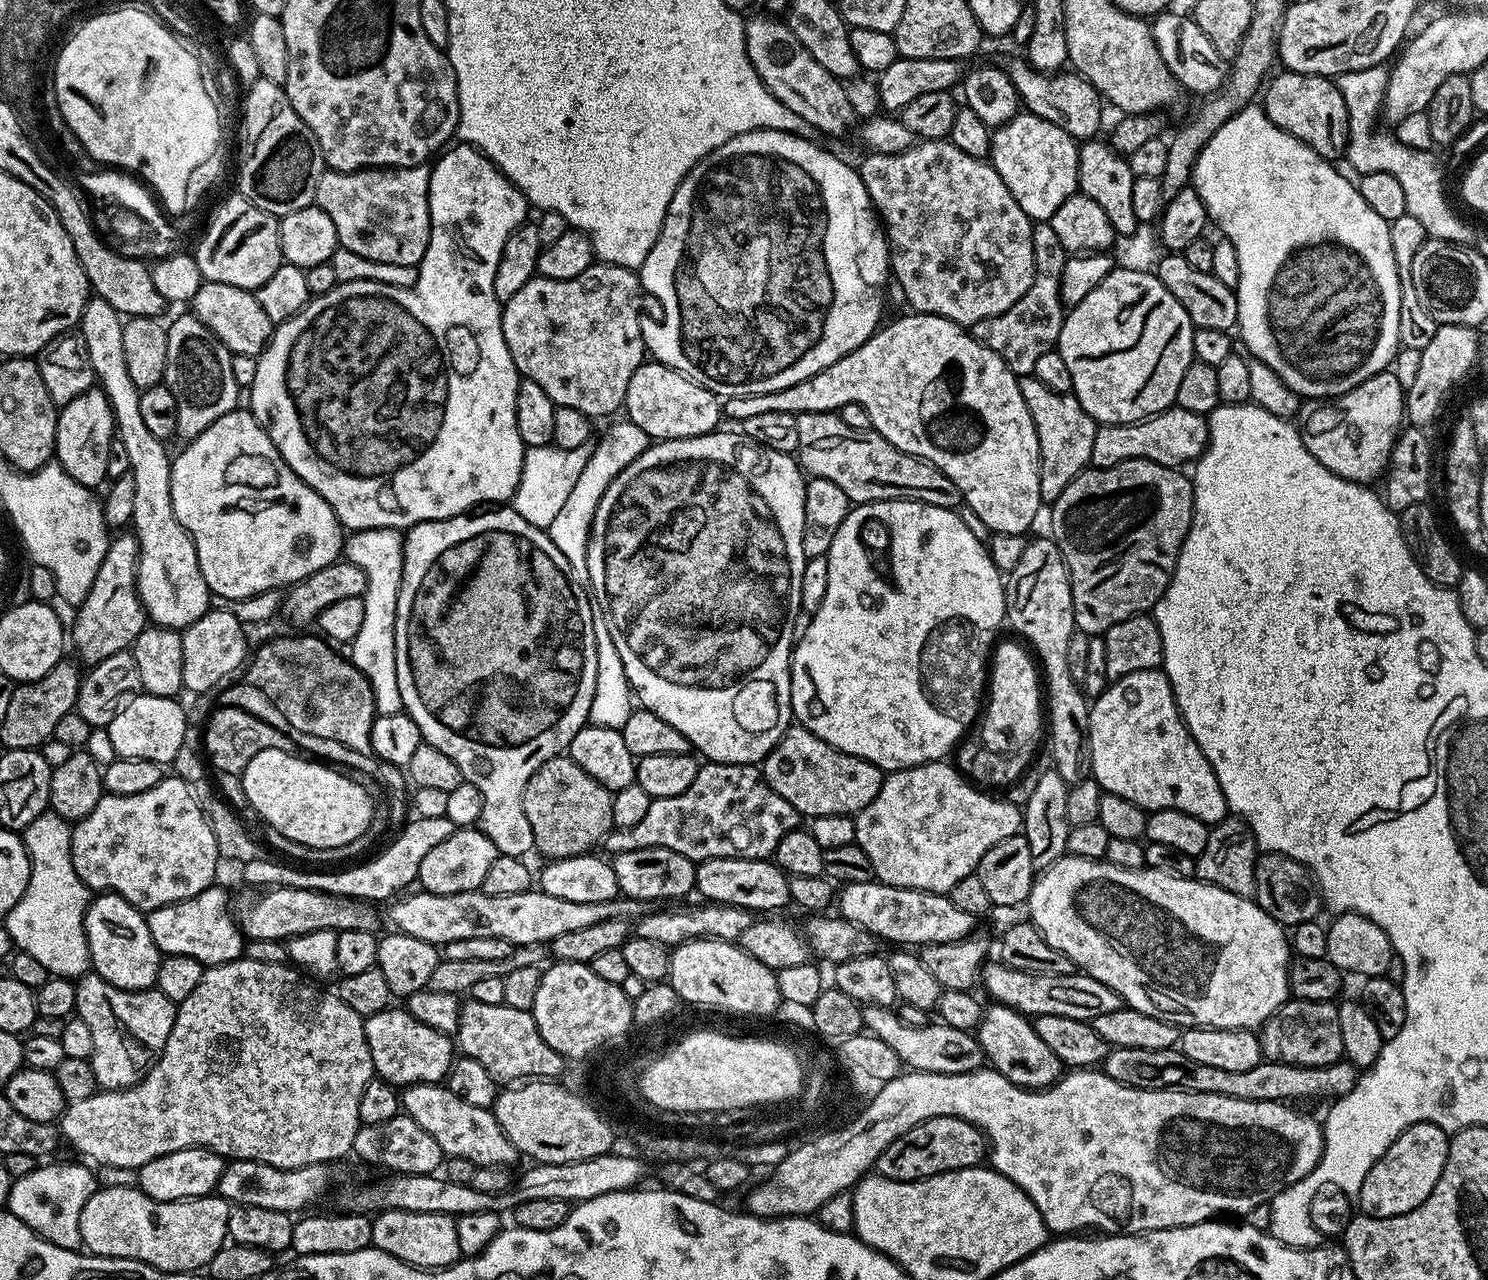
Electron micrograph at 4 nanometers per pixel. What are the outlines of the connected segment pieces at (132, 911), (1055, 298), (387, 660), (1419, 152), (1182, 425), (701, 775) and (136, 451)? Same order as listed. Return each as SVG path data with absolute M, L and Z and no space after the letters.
M116 892L93 895L84 911L84 933L88 939L88 959L95 975L122 990L137 992L156 983L162 953L150 938L150 926L145 913L135 908Z
M1036 222L1032 226L1034 238L1034 282L1030 282L1030 290L1010 306L1002 314L994 318L982 318L982 322L971 325L970 331L974 339L982 346L994 350L1002 362L1016 377L1031 376L1034 365L1042 354L1053 351L1060 343L1060 331L1064 325L1066 305L1060 298L1060 287L1064 277L1064 267L1069 253L1064 251L1062 242L1058 242L1058 234L1054 234L1051 222Z
M361 528L353 531L344 541L342 556L354 566L362 566L362 574L366 574L362 630L358 630L356 639L351 641L350 660L370 682L377 713L381 716L394 714L402 708L396 673L394 622L404 569L404 532L399 528Z
M1375 64L1366 70L1350 70L1335 77L1338 90L1346 102L1348 115L1348 150L1346 160L1352 163L1356 174L1391 174L1402 185L1402 194L1406 197L1407 215L1422 222L1425 233L1434 240L1447 240L1449 245L1467 245L1472 232L1456 217L1454 209L1444 197L1444 176L1440 173L1440 164L1431 155L1431 151L1406 146L1399 135L1387 136L1376 132L1376 116L1381 115L1384 107L1384 94L1388 85L1389 69L1384 64Z
M1171 407L1157 416L1138 420L1134 424L1106 424L1097 427L1091 467L1109 468L1127 460L1153 460L1162 466L1180 468L1199 461L1208 447L1208 421L1194 410Z
M708 762L697 767L691 786L680 796L658 796L653 799L650 810L639 820L613 827L604 837L602 848L608 854L629 852L639 848L665 848L689 856L693 862L710 858L746 858L767 860L773 855L786 833L801 827L802 817L797 808L790 806L782 794L773 790L765 780L763 771L756 764L718 764Z
M93 295L84 307L84 313L80 315L78 331L82 338L86 338L86 346L90 350L90 362L96 371L96 379L102 389L108 405L112 408L115 435L126 446L126 458L128 470L134 474L135 493L134 510L131 518L131 527L134 529L136 543L138 545L138 559L136 562L136 592L140 595L140 605L144 607L147 619L153 625L161 628L174 628L183 630L189 628L198 618L202 618L210 610L210 593L206 586L206 578L202 578L202 570L198 566L198 554L196 544L190 538L190 534L178 522L172 505L170 486L174 483L174 460L168 457L165 441L154 438L150 430L142 423L142 409L138 406L141 389L130 382L130 374L126 374L126 357L122 351L122 330L124 320L121 313L110 306L101 296Z

